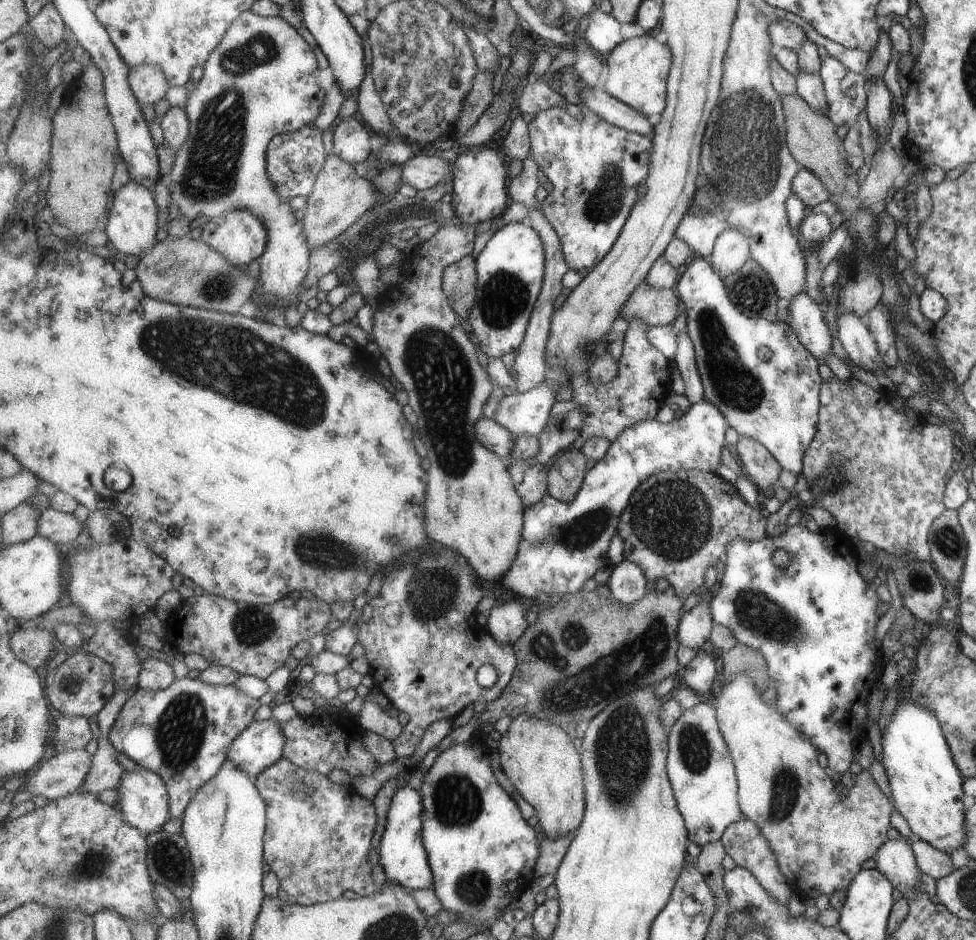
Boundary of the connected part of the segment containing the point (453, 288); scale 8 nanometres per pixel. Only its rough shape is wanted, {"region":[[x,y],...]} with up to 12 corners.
{"region":[[477,258],[443,276],[445,293],[467,322],[477,300]]}

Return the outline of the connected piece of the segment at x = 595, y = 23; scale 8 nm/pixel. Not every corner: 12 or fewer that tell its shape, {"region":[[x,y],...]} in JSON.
{"region":[[597,6],[585,37],[608,57],[624,42],[621,22]]}

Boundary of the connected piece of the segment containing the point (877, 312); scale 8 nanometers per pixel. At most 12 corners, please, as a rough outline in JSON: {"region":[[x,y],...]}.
{"region":[[881,300],[865,314],[877,352],[892,368],[897,362],[889,306]]}

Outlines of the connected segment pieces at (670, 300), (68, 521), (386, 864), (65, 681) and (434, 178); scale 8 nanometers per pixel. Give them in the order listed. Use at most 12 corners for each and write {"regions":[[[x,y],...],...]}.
{"regions":[[[644,281],[621,317],[651,327],[674,325],[684,305],[675,288]],[[50,507],[37,535],[59,545],[75,543],[86,526],[75,514]],[[407,780],[392,797],[379,864],[413,891],[435,888],[424,800]],[[71,654],[49,672],[57,715],[98,716],[116,694],[113,668]],[[415,154],[403,166],[403,181],[417,192],[454,180],[439,156]]]}

